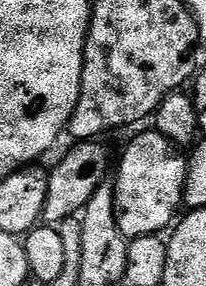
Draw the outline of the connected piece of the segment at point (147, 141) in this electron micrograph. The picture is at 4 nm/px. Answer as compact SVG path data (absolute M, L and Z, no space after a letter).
M149 132L136 134L127 143L122 162L116 165L118 181L113 182L114 214L116 227L127 239L153 237L161 234L161 229L169 230L179 216L178 208L181 210L184 205L187 158L181 157L178 154L181 152L171 141L164 139L164 135Z

